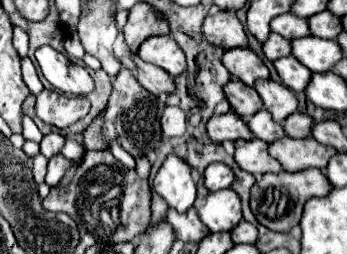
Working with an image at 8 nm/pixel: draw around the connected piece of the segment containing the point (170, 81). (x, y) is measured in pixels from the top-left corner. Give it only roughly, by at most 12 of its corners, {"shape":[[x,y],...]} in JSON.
{"shape":[[132,55],[134,77],[152,95],[172,93],[174,77]]}

